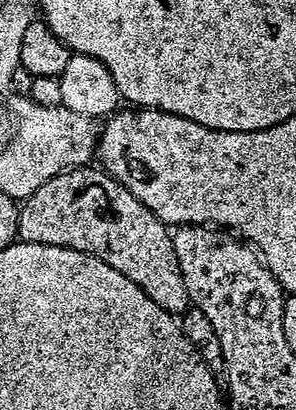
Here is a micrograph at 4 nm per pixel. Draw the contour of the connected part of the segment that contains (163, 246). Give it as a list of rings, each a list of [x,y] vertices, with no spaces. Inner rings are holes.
[[[86,164],[57,174],[20,203],[17,236],[22,242],[71,248],[111,264],[131,284],[139,284],[159,308],[174,316],[190,309],[187,284],[179,272],[170,227],[160,222],[123,184],[100,168]]]

